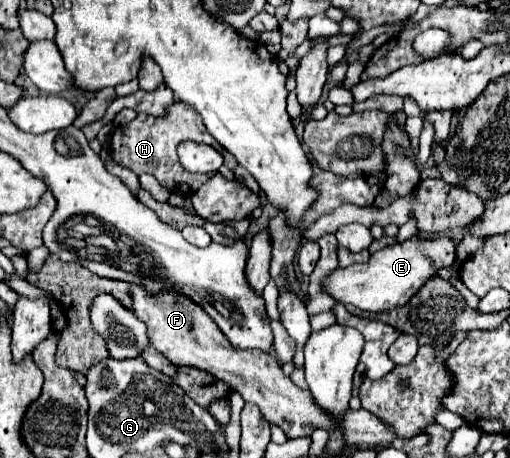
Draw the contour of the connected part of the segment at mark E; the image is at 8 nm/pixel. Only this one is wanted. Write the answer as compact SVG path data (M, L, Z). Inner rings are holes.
M419 233L403 243L387 245L373 253L367 263L355 263L345 269L335 269L325 279L325 289L339 303L351 303L363 311L389 311L405 305L429 277L435 277L439 269L453 265L457 259L457 243L451 237L421 237Z

